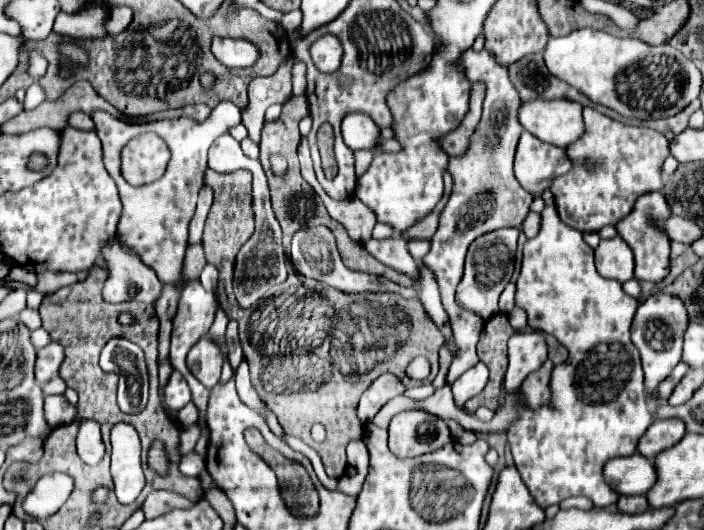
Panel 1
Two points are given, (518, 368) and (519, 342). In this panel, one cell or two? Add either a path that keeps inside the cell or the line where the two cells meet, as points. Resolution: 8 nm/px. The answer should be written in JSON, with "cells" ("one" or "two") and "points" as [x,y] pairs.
{"cells":"one","points":[[516,363]]}

